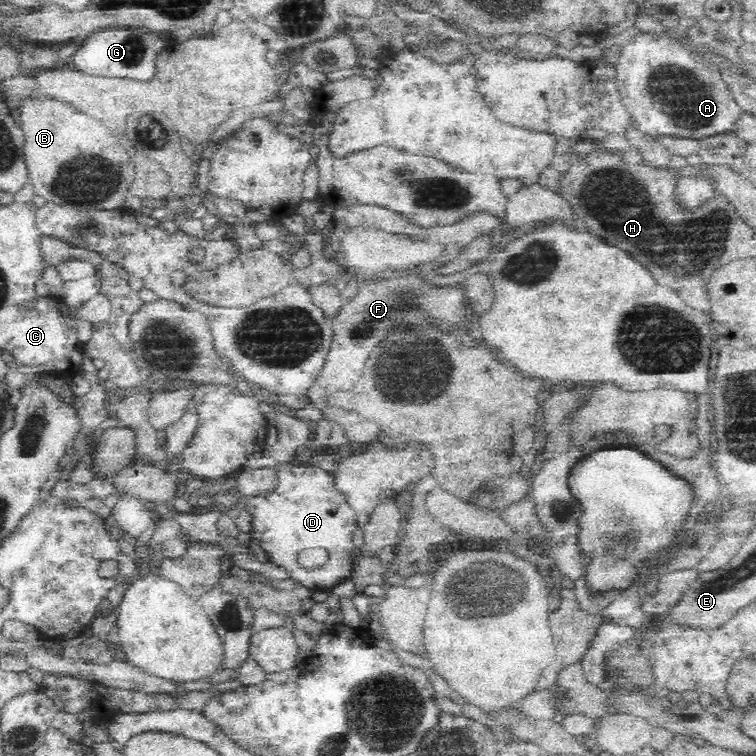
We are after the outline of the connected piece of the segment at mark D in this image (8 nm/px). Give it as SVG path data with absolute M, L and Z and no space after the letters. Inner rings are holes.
M286 462L276 466L277 484L266 493L244 499L241 507L250 512L252 517L252 539L260 542L260 547L268 553L269 560L275 565L286 569L289 577L300 585L316 591L332 589L337 584L342 584L353 574L353 561L351 560L354 544L353 532L357 527L356 515L348 504L342 492L335 488L333 473L329 473L317 466L308 465L308 494L292 494L292 463ZM310 548L323 548L328 551L329 560L314 570L303 568L297 561L303 550Z

